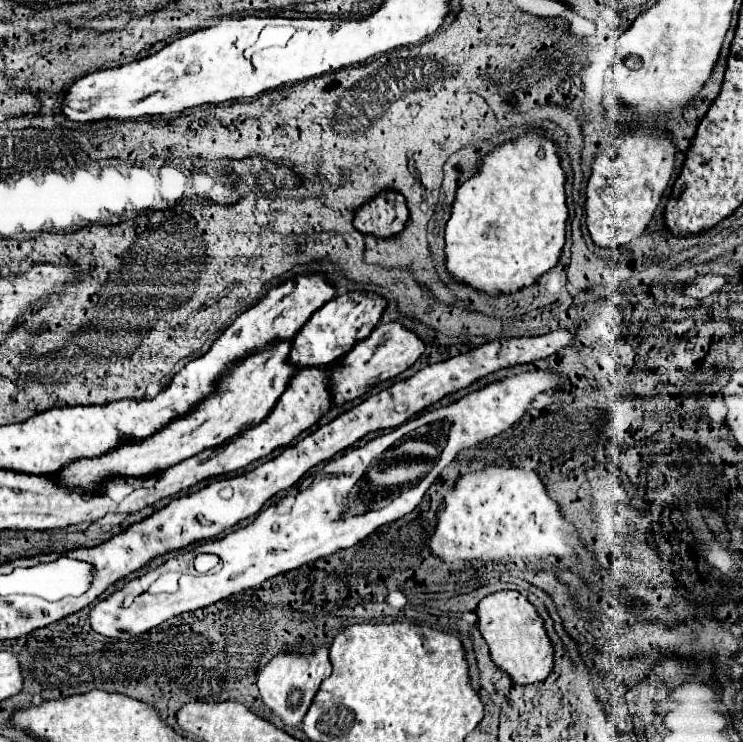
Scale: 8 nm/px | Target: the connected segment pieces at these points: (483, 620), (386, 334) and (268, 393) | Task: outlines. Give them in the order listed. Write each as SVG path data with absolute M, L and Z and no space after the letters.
M502 590L486 596L478 604L478 628L490 646L490 656L494 664L510 674L516 684L536 684L544 682L554 668L554 648L546 634L544 620L532 606L532 602L516 592L516 590Z
M386 322L374 328L370 338L358 342L344 358L340 358L334 366L330 366L330 394L332 406L342 406L358 396L362 396L368 388L382 384L390 378L396 378L406 368L410 368L420 354L424 352L422 340L416 338L414 332L406 330L396 322Z
M278 342L278 346L270 346L268 350L264 350L264 354L252 354L252 358L240 362L236 370L228 370L228 374L222 376L216 394L200 402L200 406L196 406L192 414L176 418L164 430L158 430L144 442L124 444L120 446L120 450L112 450L112 454L104 454L104 458L74 462L72 466L68 466L68 470L60 470L60 474L54 474L56 480L72 488L94 490L108 478L142 478L142 474L154 474L156 470L164 470L164 466L174 466L176 462L182 462L202 450L216 448L228 438L252 426L258 426L272 412L272 406L276 406L278 398L290 382L290 376L294 374L294 368L288 364L288 352L290 342Z

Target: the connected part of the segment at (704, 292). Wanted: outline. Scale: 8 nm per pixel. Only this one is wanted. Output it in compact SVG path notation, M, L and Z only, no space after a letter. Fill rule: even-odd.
M706 274L706 276L698 276L690 286L686 286L684 294L688 298L696 298L696 300L704 300L710 294L714 294L716 290L720 290L726 284L724 276L718 274Z

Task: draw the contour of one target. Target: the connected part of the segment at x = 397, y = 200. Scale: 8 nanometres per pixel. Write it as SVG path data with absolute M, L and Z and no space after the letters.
M382 192L378 198L364 204L360 212L356 212L354 226L362 234L376 238L394 238L402 234L406 220L408 206L404 196L398 192Z

